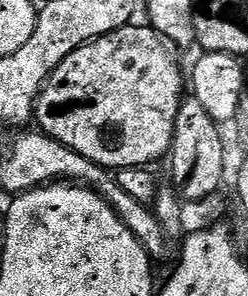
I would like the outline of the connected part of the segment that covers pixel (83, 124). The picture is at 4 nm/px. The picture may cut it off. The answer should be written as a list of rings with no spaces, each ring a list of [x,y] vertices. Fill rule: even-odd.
[[[127,26],[107,36],[96,36],[80,46],[46,80],[36,105],[36,124],[41,131],[64,146],[76,150],[101,168],[145,168],[167,155],[174,141],[176,114],[184,99],[184,72],[174,57],[175,45],[156,29]]]

